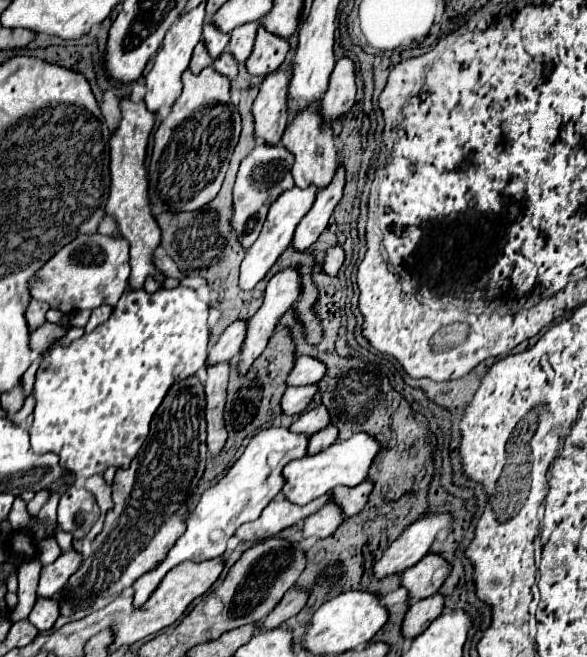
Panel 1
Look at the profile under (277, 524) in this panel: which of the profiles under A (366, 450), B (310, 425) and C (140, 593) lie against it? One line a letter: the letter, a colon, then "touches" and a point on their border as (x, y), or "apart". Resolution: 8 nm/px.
A: touches (306, 503)
B: apart
C: touches (254, 519)

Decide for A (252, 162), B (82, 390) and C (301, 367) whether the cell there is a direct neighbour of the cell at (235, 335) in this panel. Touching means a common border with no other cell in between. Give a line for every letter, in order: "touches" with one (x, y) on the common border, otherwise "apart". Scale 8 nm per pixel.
A: apart
B: touches (206, 359)
C: apart

